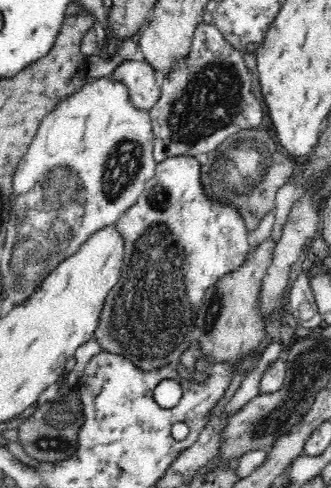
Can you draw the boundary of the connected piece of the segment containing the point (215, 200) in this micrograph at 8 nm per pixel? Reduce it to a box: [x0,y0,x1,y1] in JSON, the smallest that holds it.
[199,128,297,232]

